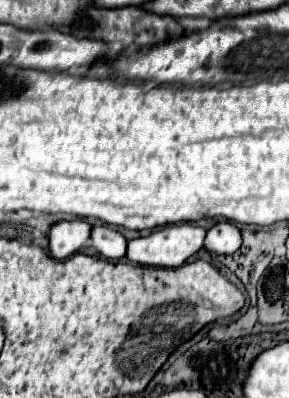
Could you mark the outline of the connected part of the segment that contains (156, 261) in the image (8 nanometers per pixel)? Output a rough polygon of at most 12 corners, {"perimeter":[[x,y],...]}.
{"perimeter":[[167,225],[129,241],[127,259],[179,267],[203,247],[207,231]]}

